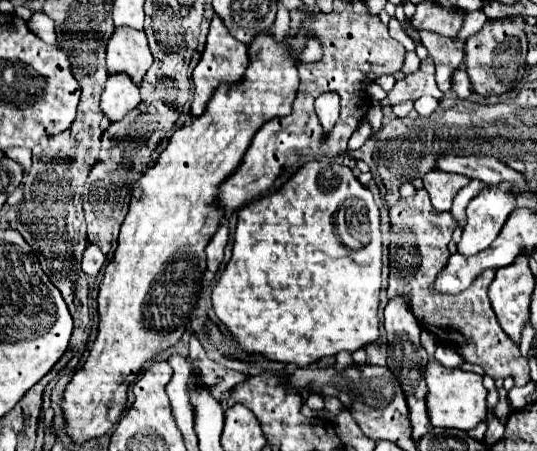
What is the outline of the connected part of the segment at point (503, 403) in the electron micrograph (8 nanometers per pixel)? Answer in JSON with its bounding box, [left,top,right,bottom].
[494,387,510,419]

